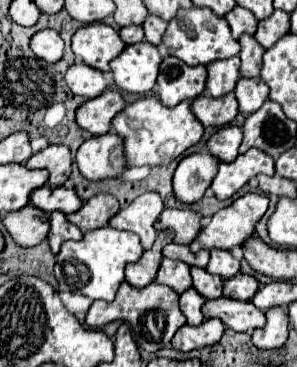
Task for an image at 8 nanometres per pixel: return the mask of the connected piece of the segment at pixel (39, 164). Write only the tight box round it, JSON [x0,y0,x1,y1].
[26,144,72,188]

